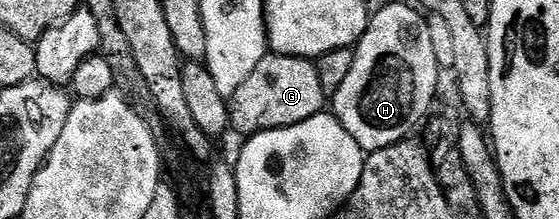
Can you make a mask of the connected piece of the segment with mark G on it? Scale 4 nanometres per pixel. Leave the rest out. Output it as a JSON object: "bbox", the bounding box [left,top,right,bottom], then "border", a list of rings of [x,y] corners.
{"bbox":[229,52,325,138],"border":[[[268,52],[267,56],[261,59],[261,63],[257,63],[257,67],[253,67],[253,75],[249,75],[249,79],[245,79],[245,83],[241,83],[241,87],[237,87],[237,91],[230,94],[229,108],[231,110],[231,129],[234,130],[234,132],[243,133],[242,136],[244,138],[252,137],[254,133],[264,133],[270,129],[284,129],[290,125],[301,123],[313,115],[324,112],[325,105],[323,105],[323,100],[325,100],[325,94],[321,87],[321,75],[317,75],[317,67],[315,66],[314,60],[306,57],[286,57],[280,53]]]}

